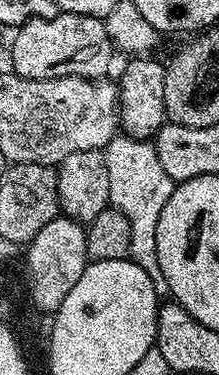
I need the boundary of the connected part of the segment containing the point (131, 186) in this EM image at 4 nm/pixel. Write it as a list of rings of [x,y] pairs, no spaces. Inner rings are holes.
[[[117,133],[106,148],[108,172],[110,173],[109,204],[117,207],[130,221],[130,249],[128,258],[142,265],[150,281],[154,281],[156,294],[168,295],[166,277],[162,277],[162,269],[158,269],[158,217],[162,217],[162,209],[166,201],[170,201],[170,193],[174,181],[162,169],[162,161],[158,161],[155,142],[146,139],[134,139],[130,135]]]

